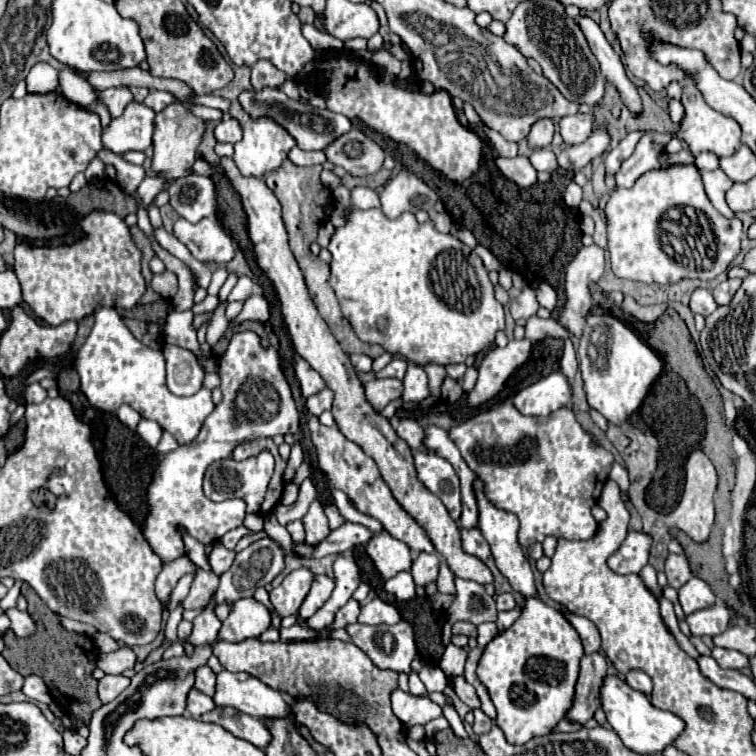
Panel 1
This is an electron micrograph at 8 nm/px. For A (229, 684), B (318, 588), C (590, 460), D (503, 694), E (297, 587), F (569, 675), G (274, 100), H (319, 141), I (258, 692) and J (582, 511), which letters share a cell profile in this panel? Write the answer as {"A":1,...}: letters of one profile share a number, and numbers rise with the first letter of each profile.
{"A":1,"B":2,"C":3,"D":4,"E":5,"F":4,"G":6,"H":6,"I":1,"J":3}

